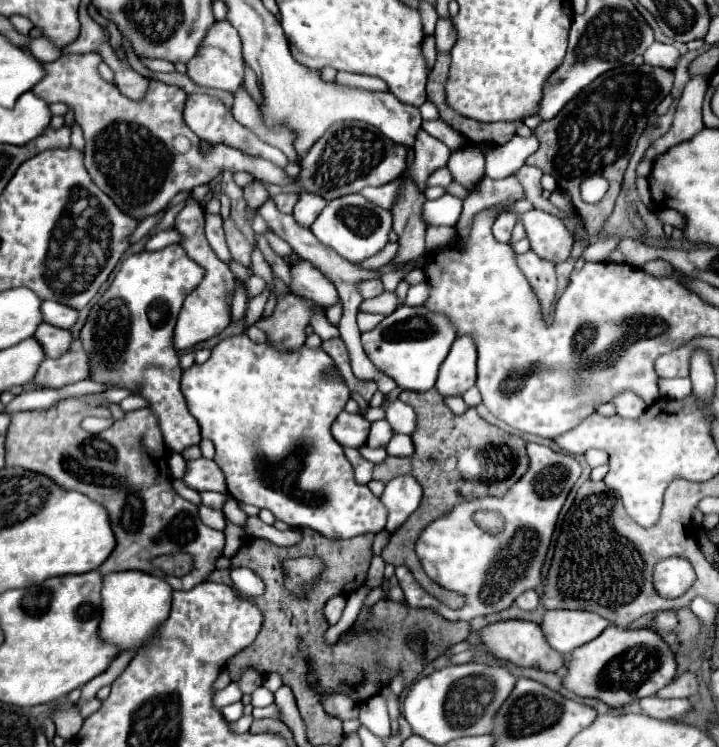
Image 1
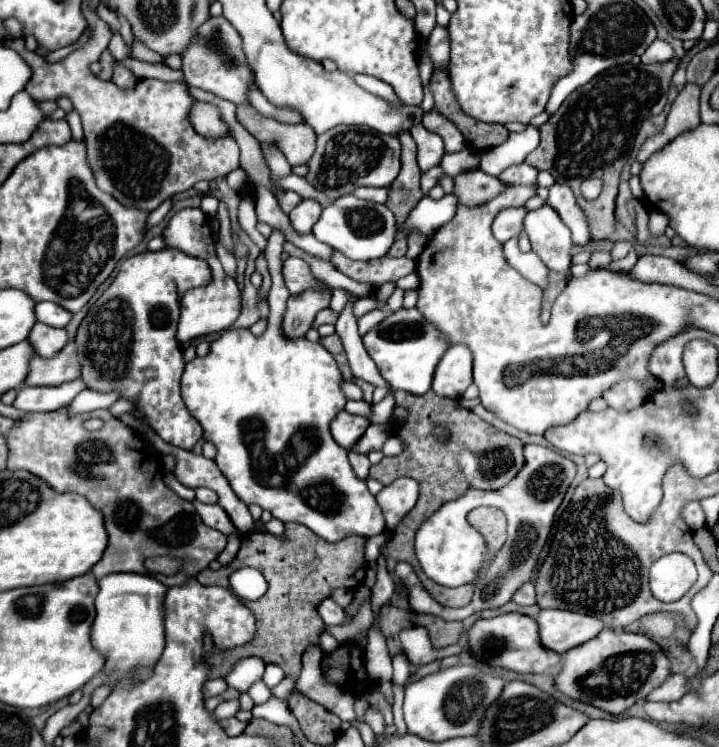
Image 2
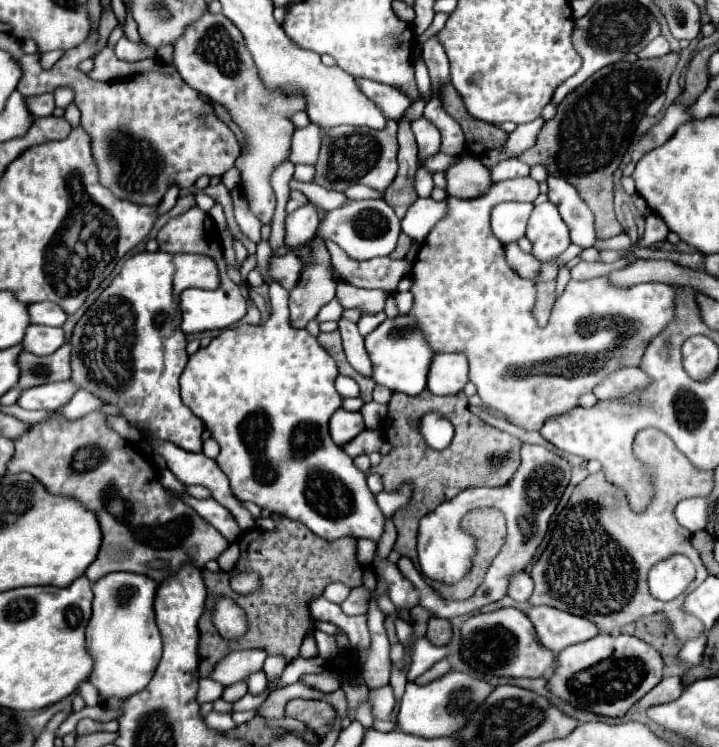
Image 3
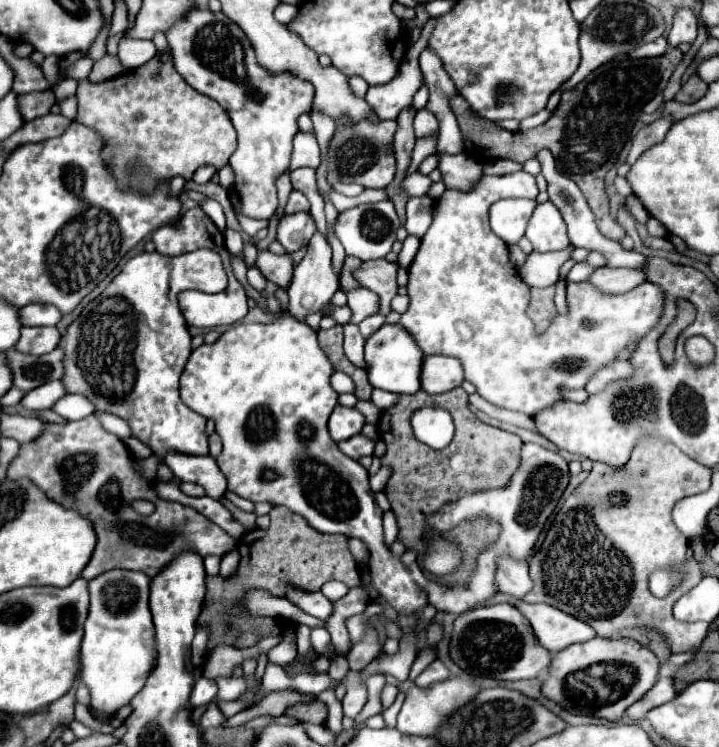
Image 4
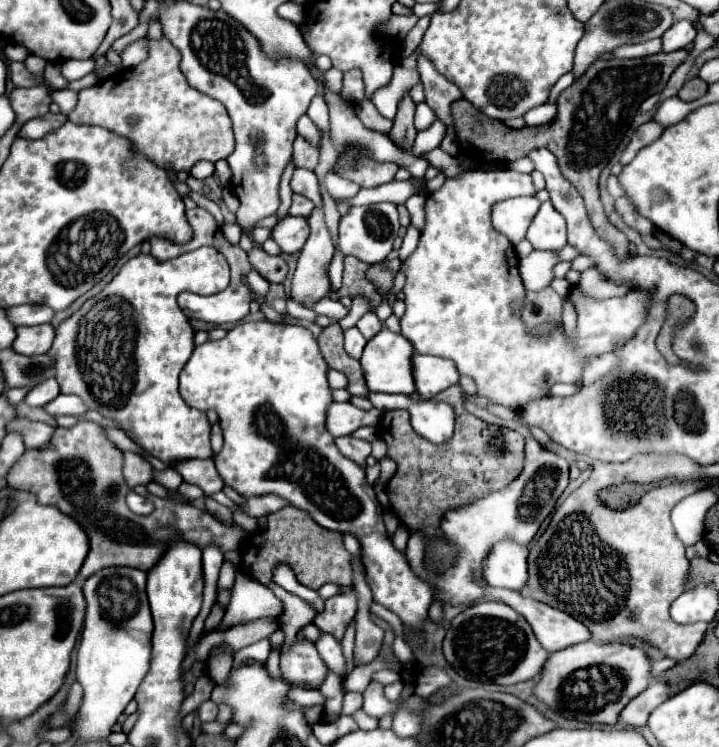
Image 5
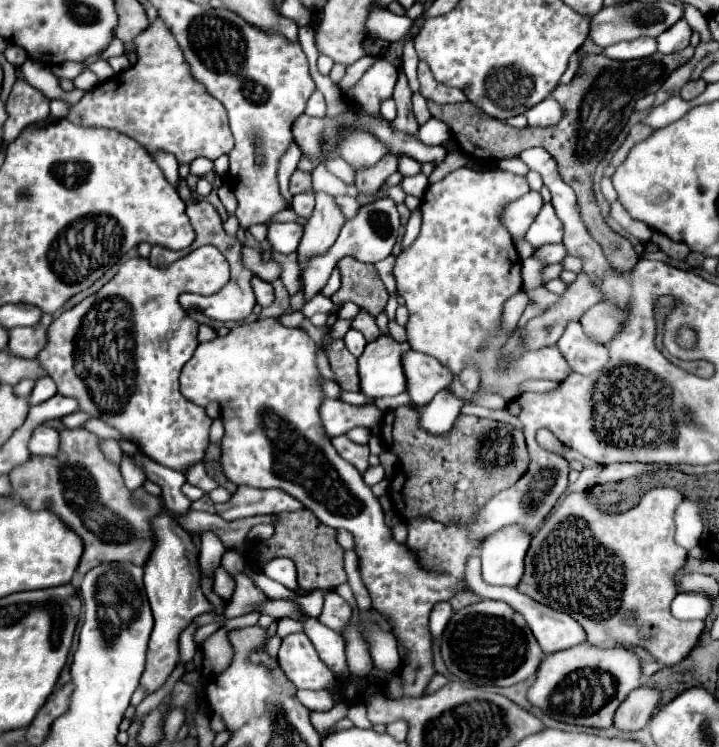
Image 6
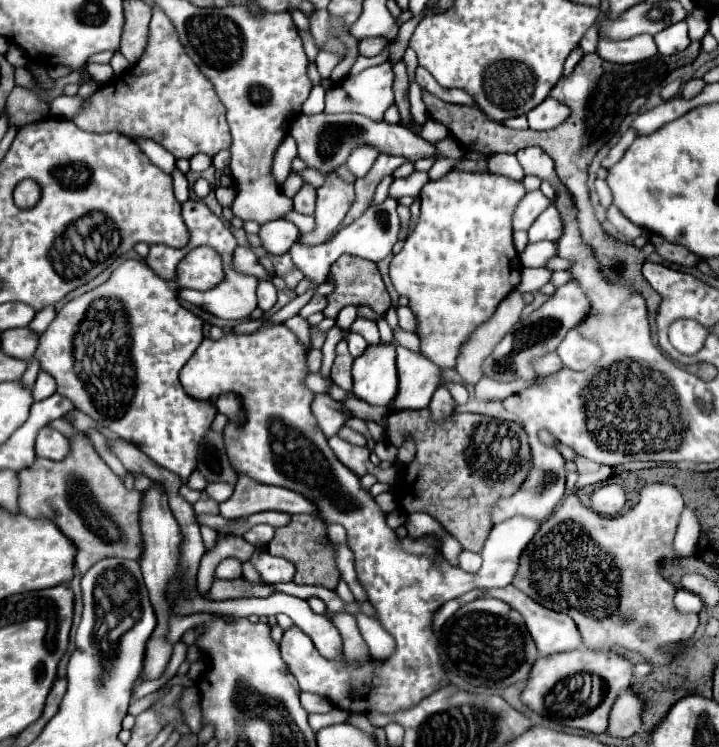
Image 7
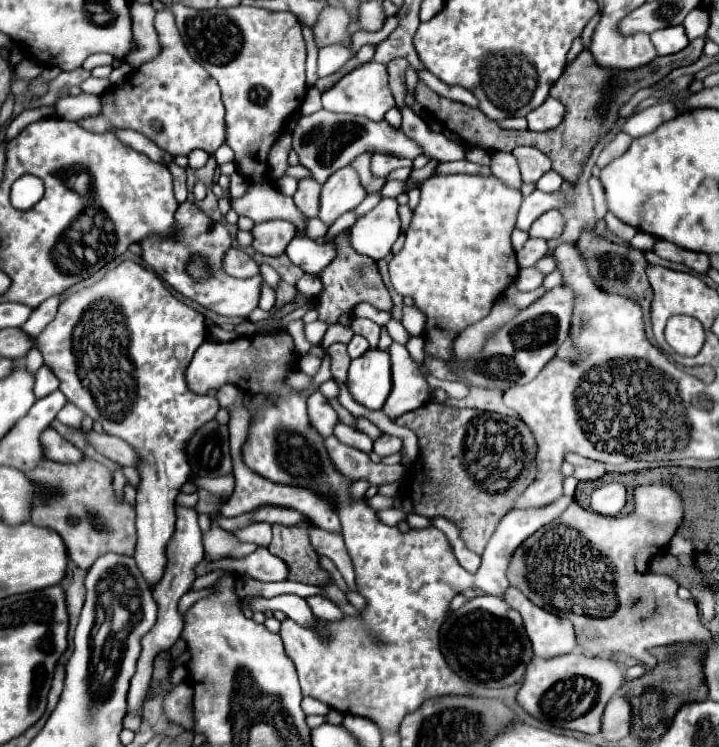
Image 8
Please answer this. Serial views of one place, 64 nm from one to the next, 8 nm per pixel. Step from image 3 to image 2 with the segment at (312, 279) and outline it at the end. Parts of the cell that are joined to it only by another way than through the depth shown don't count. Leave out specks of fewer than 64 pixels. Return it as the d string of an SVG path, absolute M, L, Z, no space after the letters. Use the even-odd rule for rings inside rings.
M308 290L304 294L290 296L282 318L282 334L288 336L290 340L304 338L316 314L322 308L330 306L330 296L332 296L330 290Z

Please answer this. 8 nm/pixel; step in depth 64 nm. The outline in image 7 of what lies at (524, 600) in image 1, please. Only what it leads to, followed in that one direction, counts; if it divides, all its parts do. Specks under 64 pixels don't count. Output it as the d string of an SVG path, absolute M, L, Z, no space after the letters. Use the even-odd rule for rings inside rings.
M264 322L250 334L232 330L220 340L202 340L194 356L182 368L180 382L184 392L196 400L210 400L210 396L220 396L224 392L240 396L246 422L242 428L232 422L224 428L224 446L232 470L236 474L246 474L254 482L282 486L302 494L318 508L320 518L336 520L346 528L348 546L356 556L358 580L366 588L380 624L396 640L396 652L390 660L348 664L344 656L340 660L322 658L312 640L292 626L282 636L280 656L300 690L320 694L344 710L378 710L392 714L418 704L424 696L436 692L436 688L450 684L440 662L438 638L432 632L434 612L444 602L472 588L508 586L518 572L518 562L526 544L540 524L516 516L494 526L482 549L484 564L476 576L444 562L438 554L438 542L432 536L420 540L408 536L398 538L386 524L384 512L370 492L360 486L360 478L336 458L316 424L310 408L314 392L304 384L304 378L310 374L308 350L310 348L284 324Z

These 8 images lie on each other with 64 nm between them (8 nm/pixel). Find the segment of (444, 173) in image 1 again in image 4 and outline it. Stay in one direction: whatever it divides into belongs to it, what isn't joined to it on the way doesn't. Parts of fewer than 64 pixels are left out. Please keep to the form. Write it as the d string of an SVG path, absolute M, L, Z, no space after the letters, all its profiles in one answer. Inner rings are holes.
M414 172L412 176L408 176L408 180L404 180L404 190L410 196L426 196L430 190L432 180L420 172Z

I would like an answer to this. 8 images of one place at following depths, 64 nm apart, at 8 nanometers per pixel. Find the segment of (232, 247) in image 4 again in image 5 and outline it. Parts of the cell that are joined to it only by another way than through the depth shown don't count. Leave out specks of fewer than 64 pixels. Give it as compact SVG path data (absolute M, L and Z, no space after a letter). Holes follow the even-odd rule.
M225 223L221 230L226 237L226 239L232 245L238 245L242 233L241 227L237 223Z

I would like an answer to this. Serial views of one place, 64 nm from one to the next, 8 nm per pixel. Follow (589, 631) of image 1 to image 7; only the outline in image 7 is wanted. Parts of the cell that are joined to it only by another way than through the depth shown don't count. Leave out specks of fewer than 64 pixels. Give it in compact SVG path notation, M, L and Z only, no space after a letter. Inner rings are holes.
M462 552L462 556L460 556L460 568L462 568L464 572L468 572L468 574L474 574L474 572L477 572L481 567L479 560L482 563L479 554L474 554L474 552ZM506 586L506 588L490 588L490 590L482 590L484 596L492 596L492 598L498 598L502 602L508 602L514 610L518 610L528 626L528 632L532 634L536 646L538 646L538 652L540 656L550 656L550 654L558 654L558 652L568 652L568 650L576 650L582 646L582 636L574 624L574 620L566 614L560 614L560 612L554 612L554 610L548 610L544 606L540 606L538 602L534 602L532 598L528 598L524 592L520 592L518 588L514 586Z

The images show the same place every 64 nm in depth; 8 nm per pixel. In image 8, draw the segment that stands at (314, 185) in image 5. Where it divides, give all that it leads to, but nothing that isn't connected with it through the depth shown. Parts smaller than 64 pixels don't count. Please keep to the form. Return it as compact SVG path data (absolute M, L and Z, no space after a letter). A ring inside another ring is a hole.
M282 176L282 178L276 182L276 186L278 186L278 190L284 192L286 196L294 196L294 192L296 192L296 188L298 188L298 180L292 178L292 176Z

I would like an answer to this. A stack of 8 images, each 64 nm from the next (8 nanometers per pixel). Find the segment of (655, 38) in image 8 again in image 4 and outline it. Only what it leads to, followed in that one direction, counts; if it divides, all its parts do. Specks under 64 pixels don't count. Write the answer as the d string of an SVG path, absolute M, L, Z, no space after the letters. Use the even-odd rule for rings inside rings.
M678 8L672 18L672 30L668 34L668 44L678 46L682 42L694 42L698 30L698 18L690 8Z

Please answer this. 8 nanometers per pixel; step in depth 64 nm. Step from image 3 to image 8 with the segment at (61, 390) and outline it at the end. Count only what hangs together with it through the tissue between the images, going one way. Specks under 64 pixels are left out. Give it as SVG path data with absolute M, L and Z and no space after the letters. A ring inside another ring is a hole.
M42 366L38 372L36 372L36 384L34 384L34 396L36 398L44 398L48 394L52 394L54 390L58 390L58 380L56 376L52 374L50 368Z

